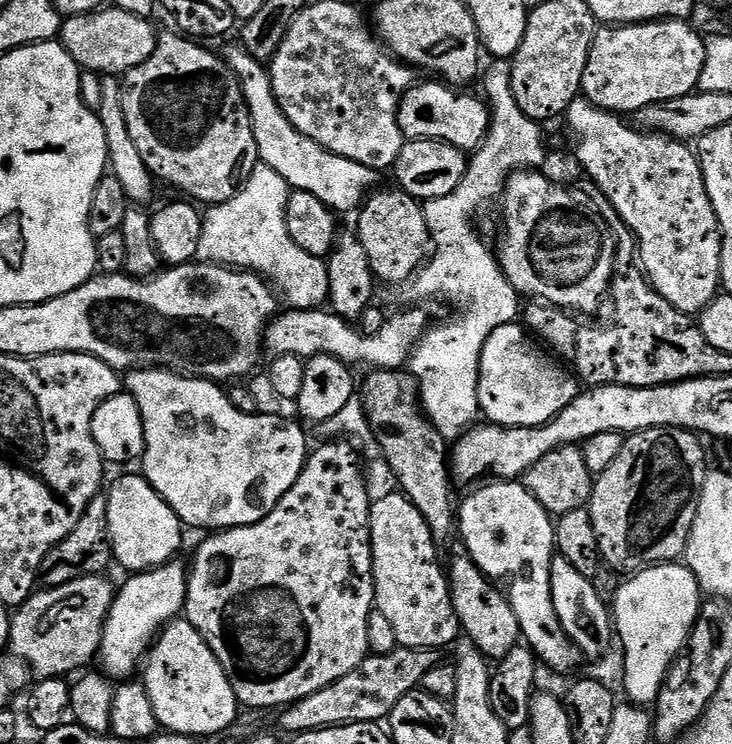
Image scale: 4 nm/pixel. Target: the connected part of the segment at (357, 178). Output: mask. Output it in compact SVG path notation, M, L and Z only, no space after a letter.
M239 43L223 49L222 55L225 62L232 67L233 74L239 78L244 91L246 106L252 119L254 142L258 142L260 163L270 166L270 170L277 174L282 174L289 189L314 194L318 202L337 214L352 211L355 213L369 193L379 185L376 183L379 182L381 173L377 169L362 166L362 162L354 162L350 158L342 158L326 151L318 146L318 142L306 138L306 134L298 131L278 106L269 69L261 61L255 60Z

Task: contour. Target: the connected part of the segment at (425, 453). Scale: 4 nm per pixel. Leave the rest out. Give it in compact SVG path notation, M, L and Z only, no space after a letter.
M372 370L367 373L368 377L365 378L364 384L362 380L362 399L364 401L364 413L368 419L368 426L372 430L372 434L375 443L380 443L380 452L384 455L384 460L388 463L390 471L396 475L399 491L404 493L404 497L412 503L418 510L418 514L422 514L422 518L426 518L426 526L430 526L430 534L437 542L437 545L444 546L451 536L458 528L458 512L454 507L454 500L452 504L452 484L454 485L453 477L450 475L450 444L449 441L445 440L444 435L438 431L438 429L428 421L428 416L424 412L424 405L420 402L420 384L416 381L415 376L412 375L411 371L408 370L397 370L391 372L390 370Z

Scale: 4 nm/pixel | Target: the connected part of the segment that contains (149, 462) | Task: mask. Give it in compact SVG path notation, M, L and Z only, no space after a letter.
M137 368L127 373L126 388L138 402L144 423L142 475L178 514L181 525L189 529L227 530L262 522L290 486L298 482L308 461L308 436L294 421L267 414L242 414L215 380L182 376L167 368Z

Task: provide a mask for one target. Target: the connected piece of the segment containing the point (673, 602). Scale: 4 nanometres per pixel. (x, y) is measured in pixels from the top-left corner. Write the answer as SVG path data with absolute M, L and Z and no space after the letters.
M680 562L655 564L621 583L614 605L614 632L624 647L624 688L631 703L655 705L668 669L684 651L700 616L700 596L702 589L695 574Z

